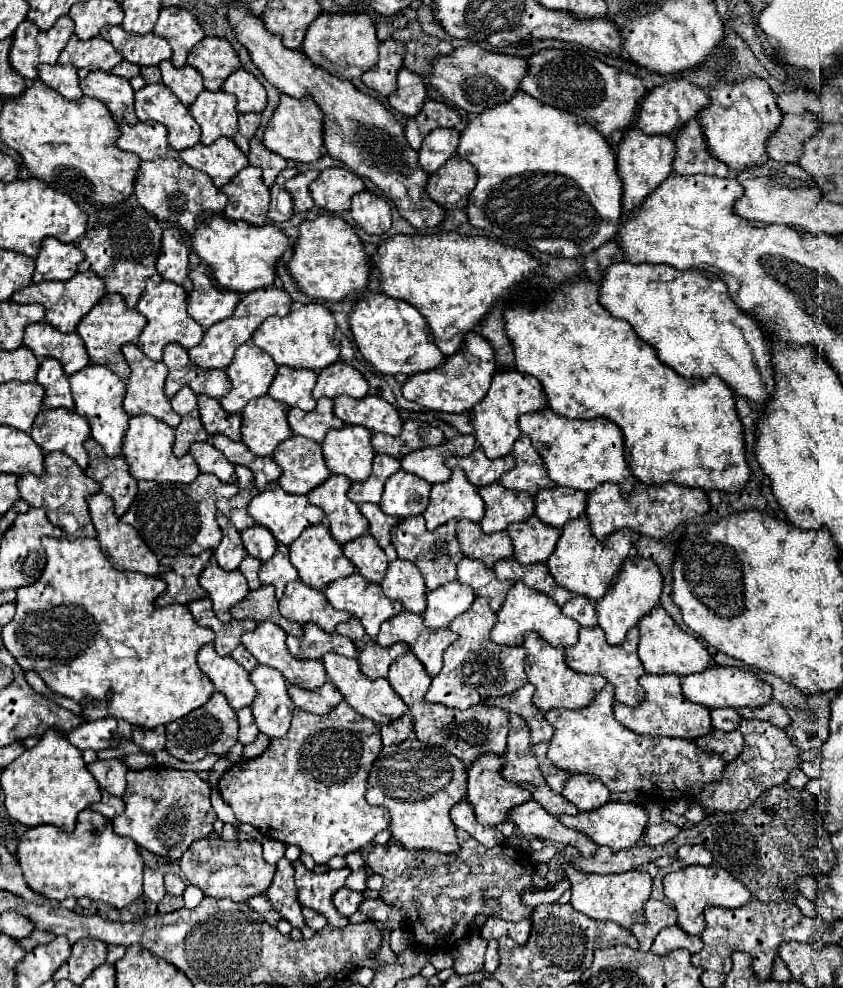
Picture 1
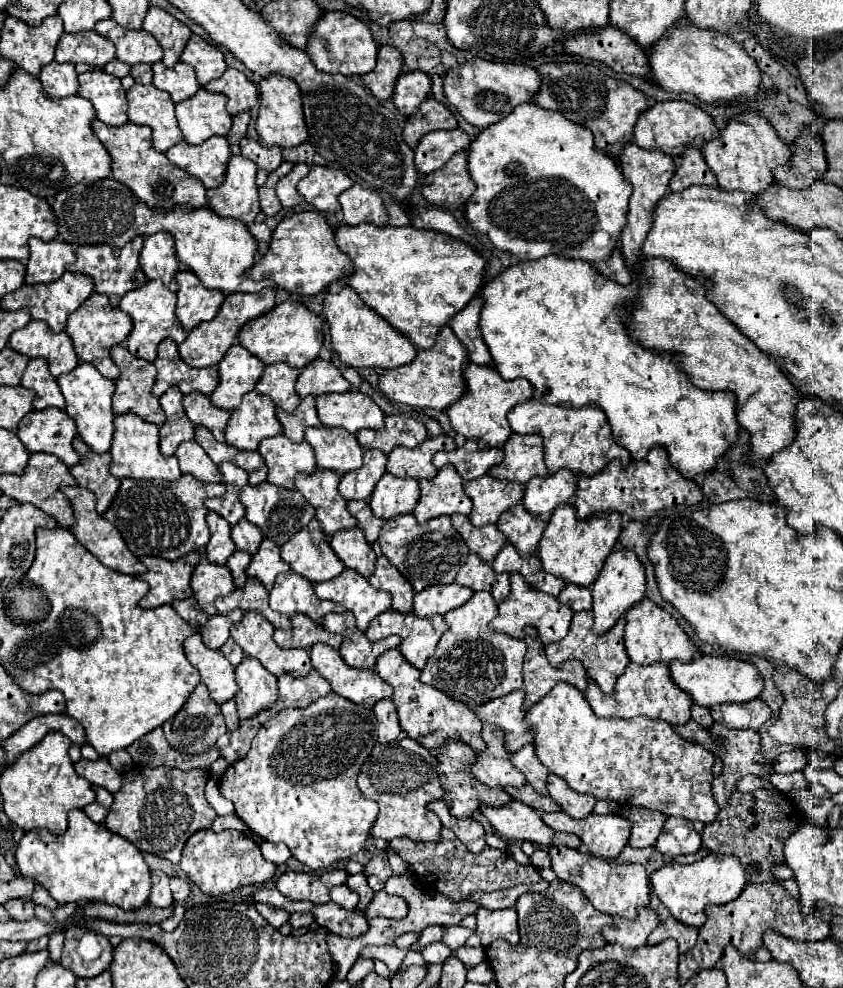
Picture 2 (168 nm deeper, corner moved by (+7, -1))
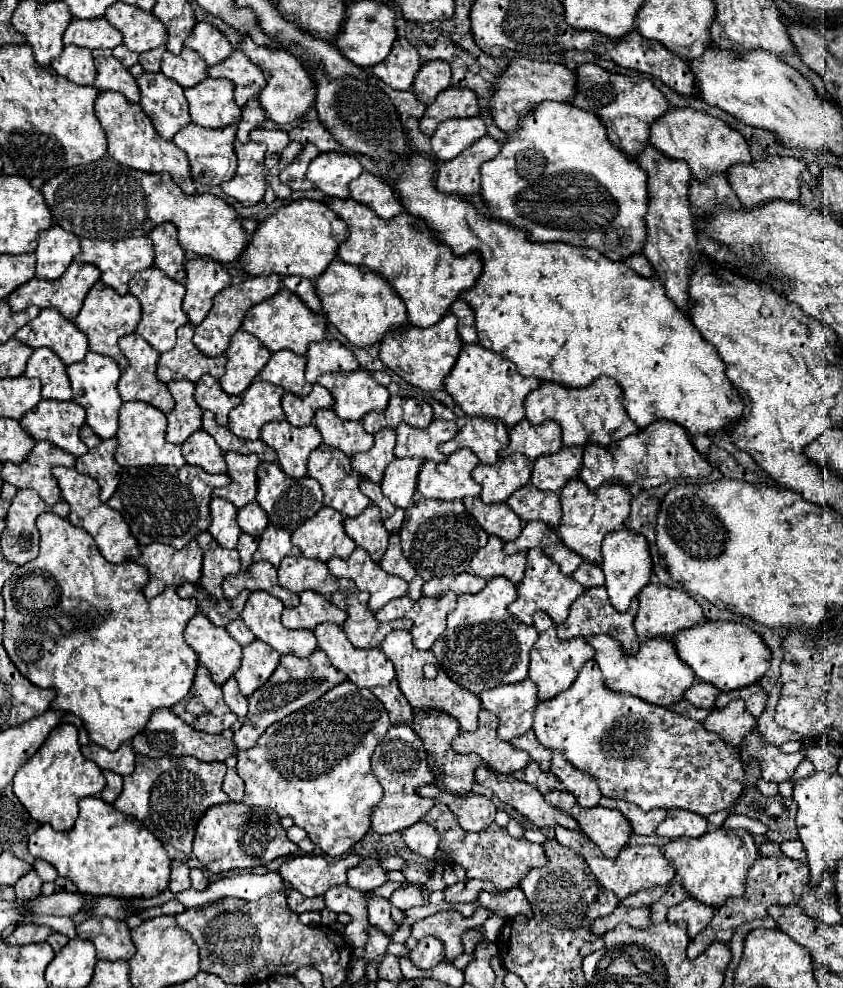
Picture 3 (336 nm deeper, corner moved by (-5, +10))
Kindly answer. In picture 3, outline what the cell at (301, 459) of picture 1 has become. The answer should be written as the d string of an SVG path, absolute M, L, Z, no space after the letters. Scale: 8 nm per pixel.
M287 420L265 424L261 430L261 440L277 452L281 470L291 478L301 478L307 474L309 454L323 444L321 434L313 424L297 428Z

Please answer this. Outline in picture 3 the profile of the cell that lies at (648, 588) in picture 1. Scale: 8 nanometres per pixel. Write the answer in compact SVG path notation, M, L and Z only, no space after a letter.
M627 528L607 534L603 540L601 570L605 574L605 588L607 588L613 608L619 612L627 612L631 600L641 592L641 588L647 586L651 578L651 556L649 556L647 540L641 534L631 532Z

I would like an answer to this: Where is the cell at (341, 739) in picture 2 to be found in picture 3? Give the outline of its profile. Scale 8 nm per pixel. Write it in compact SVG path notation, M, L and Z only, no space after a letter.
M347 680L337 684L311 706L305 706L281 722L271 724L253 748L237 752L237 772L245 780L243 802L251 808L271 810L281 818L293 818L293 822L307 832L311 842L331 858L347 854L347 850L369 832L369 816L383 798L383 788L371 770L371 756L389 726L385 706L369 688L359 688Z

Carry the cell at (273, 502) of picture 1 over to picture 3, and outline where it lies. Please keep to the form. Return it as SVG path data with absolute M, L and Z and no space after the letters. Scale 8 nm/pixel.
M265 462L265 464L259 464L259 468L257 468L257 502L267 512L269 522L275 528L295 532L295 528L299 528L299 524L305 524L311 516L315 516L321 510L323 492L321 492L321 486L311 476L303 476L303 478L295 480L295 478L289 478L279 468L279 464Z

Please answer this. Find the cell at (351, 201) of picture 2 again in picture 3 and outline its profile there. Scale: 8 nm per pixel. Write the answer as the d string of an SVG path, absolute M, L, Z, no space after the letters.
M363 172L349 184L351 198L359 204L371 208L381 218L393 218L403 212L399 198L395 196L393 188L379 176L371 172Z

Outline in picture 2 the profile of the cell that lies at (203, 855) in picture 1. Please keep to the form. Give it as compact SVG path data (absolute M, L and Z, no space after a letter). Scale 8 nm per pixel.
M197 831L187 839L187 847L183 849L181 871L205 893L205 895L221 895L231 893L239 887L261 885L273 877L277 865L263 859L259 845L243 835L241 831Z

